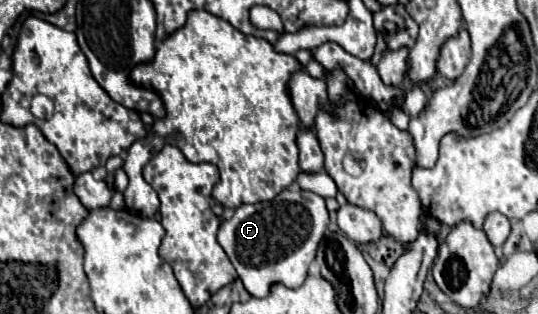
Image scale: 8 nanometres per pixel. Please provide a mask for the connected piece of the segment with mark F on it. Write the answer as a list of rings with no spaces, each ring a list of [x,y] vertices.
[[[283,189],[271,201],[259,201],[253,205],[241,205],[231,219],[225,219],[219,227],[217,241],[231,259],[239,279],[253,297],[265,297],[269,283],[285,283],[287,287],[301,287],[307,269],[315,259],[317,245],[329,223],[329,211],[325,199],[311,191]]]

